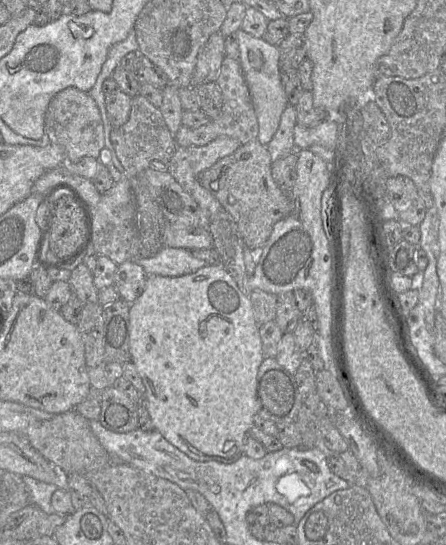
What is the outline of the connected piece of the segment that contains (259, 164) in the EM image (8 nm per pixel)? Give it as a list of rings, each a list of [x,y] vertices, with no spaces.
[[[258,140],[242,144],[235,152],[220,159],[210,168],[197,175],[197,181],[213,195],[234,221],[236,228],[248,250],[262,250],[275,223],[286,217],[291,211],[288,194],[283,193],[271,175],[271,158],[266,146]]]

